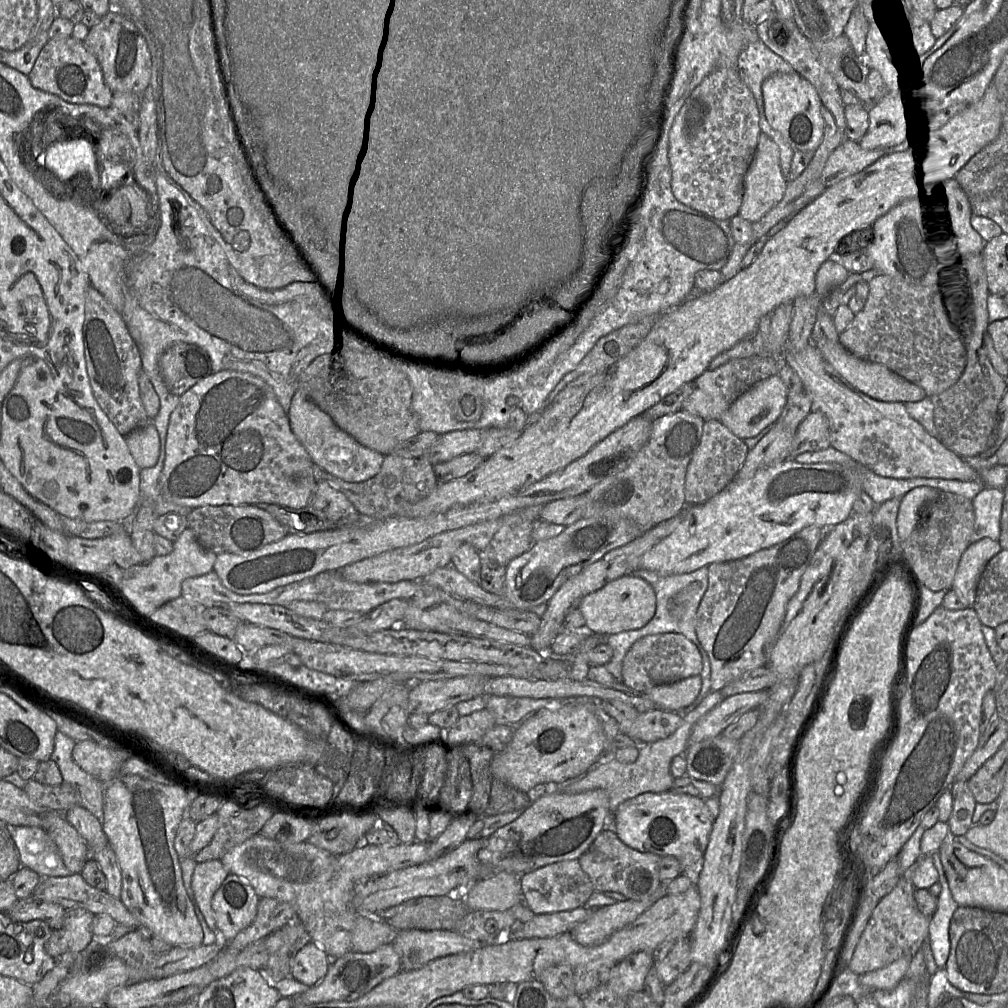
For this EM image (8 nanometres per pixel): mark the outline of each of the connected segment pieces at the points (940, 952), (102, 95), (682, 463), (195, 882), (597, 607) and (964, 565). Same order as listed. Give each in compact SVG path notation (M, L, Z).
M934 853L933 859L939 874L942 892L938 897L936 911L930 916L928 939L931 944L937 969L939 969L946 968L951 950L950 923L959 905L953 898L939 853Z
M73 36L49 39L41 49L28 77L34 88L56 95L67 102L101 108L112 105L114 92L106 84L98 60L83 41Z
M687 411L654 419L648 442L625 470L602 480L584 494L547 503L540 520L568 527L583 518L630 518L645 533L671 519L687 504L686 471L699 445L704 423L701 417Z
M220 860L198 863L192 877L192 890L195 900L204 915L208 927L219 934L212 908L212 899L229 870Z
M635 574L625 575L586 595L576 604L576 607L581 611L585 625L593 633L608 636L644 626L656 611L656 594L645 579Z
M982 538L970 544L963 552L951 589L957 593L965 608L973 607L980 576L989 560L1001 549L998 541Z

